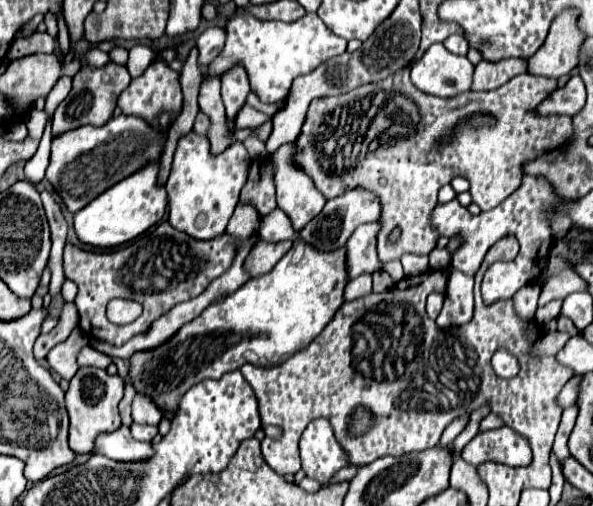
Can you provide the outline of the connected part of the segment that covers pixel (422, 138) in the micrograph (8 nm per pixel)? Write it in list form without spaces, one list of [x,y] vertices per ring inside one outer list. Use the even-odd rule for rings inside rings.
[[[409,68],[399,70],[399,98],[393,98],[391,104],[385,104],[383,94],[391,96],[393,78],[381,84],[365,84],[357,90],[351,90],[343,96],[335,98],[315,98],[307,110],[305,124],[297,138],[297,162],[303,170],[313,178],[317,190],[327,198],[341,196],[351,188],[365,188],[379,198],[381,216],[379,216],[379,232],[377,232],[377,254],[381,262],[399,260],[403,254],[429,254],[435,248],[439,234],[429,224],[429,214],[437,204],[437,192],[441,186],[449,184],[455,176],[463,176],[471,182],[471,196],[479,204],[481,210],[491,210],[501,200],[505,200],[513,190],[519,188],[523,172],[521,166],[533,156],[557,148],[571,138],[571,118],[569,116],[537,116],[537,104],[557,88],[553,78],[533,76],[529,72],[511,78],[497,90],[489,92],[463,92],[455,98],[437,98],[417,90],[409,80]],[[471,112],[489,112],[497,118],[495,126],[463,130],[453,138],[449,146],[437,146],[441,134],[453,128],[461,118]],[[395,226],[401,228],[401,238],[395,246],[387,244],[387,234]]]

